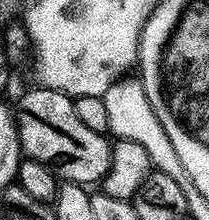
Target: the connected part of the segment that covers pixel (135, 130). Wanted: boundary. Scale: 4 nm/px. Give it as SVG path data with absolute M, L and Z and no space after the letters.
M133 77L120 79L103 95L106 101L106 113L110 116L110 132L117 140L129 139L146 149L151 159L151 166L157 171L166 173L185 189L191 188L190 173L182 169L182 161L178 161L178 153L174 153L174 145L170 145L170 137L166 137L166 129L162 129L162 121L158 121L156 107L148 100L148 91Z

